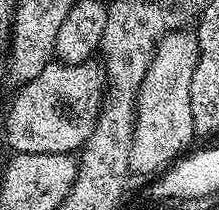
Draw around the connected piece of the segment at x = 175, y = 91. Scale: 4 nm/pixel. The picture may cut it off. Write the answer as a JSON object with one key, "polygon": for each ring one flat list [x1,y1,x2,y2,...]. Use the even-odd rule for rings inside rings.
{"polygon":[[174,30,161,37,151,66,137,90,137,121,133,127,129,159,129,167,134,173,160,173,174,163,190,147,188,144,195,140,191,122,191,74,195,74,198,62,196,31]]}

